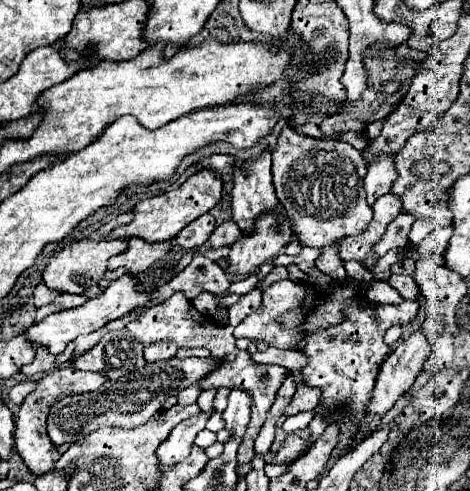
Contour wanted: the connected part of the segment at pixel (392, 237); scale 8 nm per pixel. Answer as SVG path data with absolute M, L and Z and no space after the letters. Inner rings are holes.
M401 212L401 214L395 218L395 222L387 226L387 232L383 234L381 242L377 242L377 246L375 246L373 250L375 250L379 256L383 256L389 248L397 248L397 246L403 248L403 246L407 246L407 244L409 244L407 236L409 236L409 230L411 230L413 222L415 222L415 216L413 216L413 214Z

